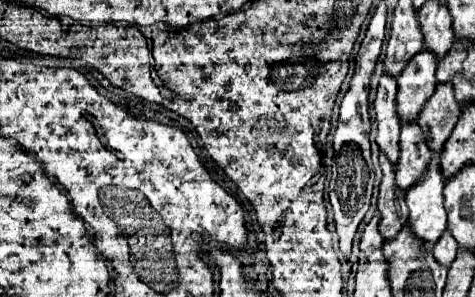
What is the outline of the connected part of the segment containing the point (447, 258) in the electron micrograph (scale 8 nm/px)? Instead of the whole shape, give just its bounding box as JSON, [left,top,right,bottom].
[433,231,457,267]

